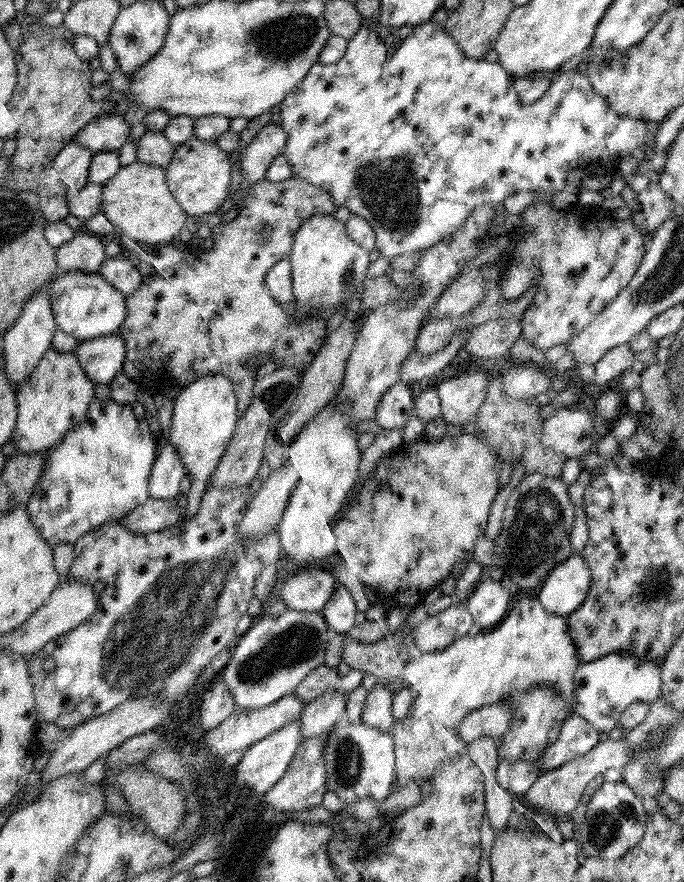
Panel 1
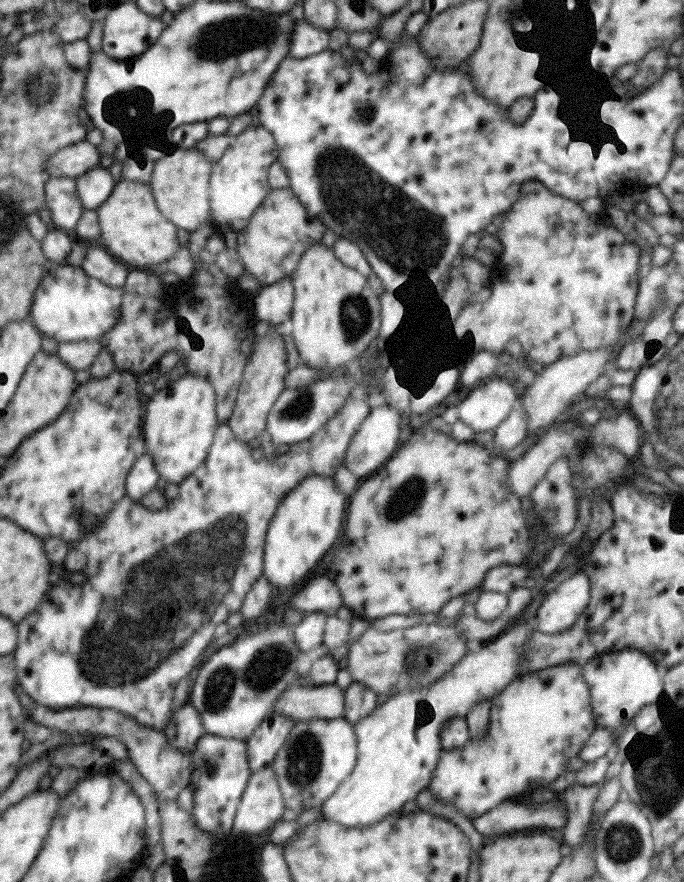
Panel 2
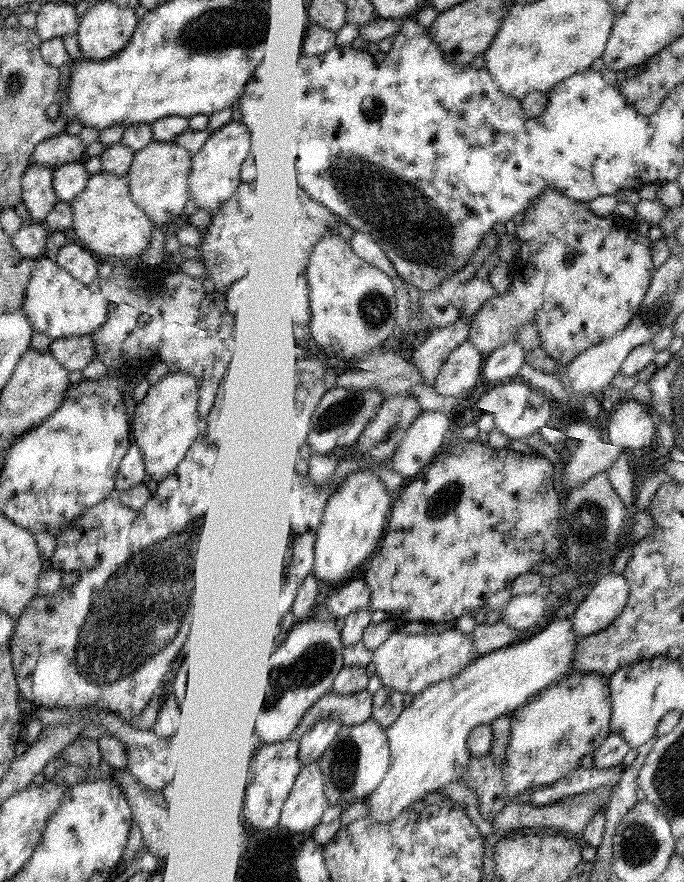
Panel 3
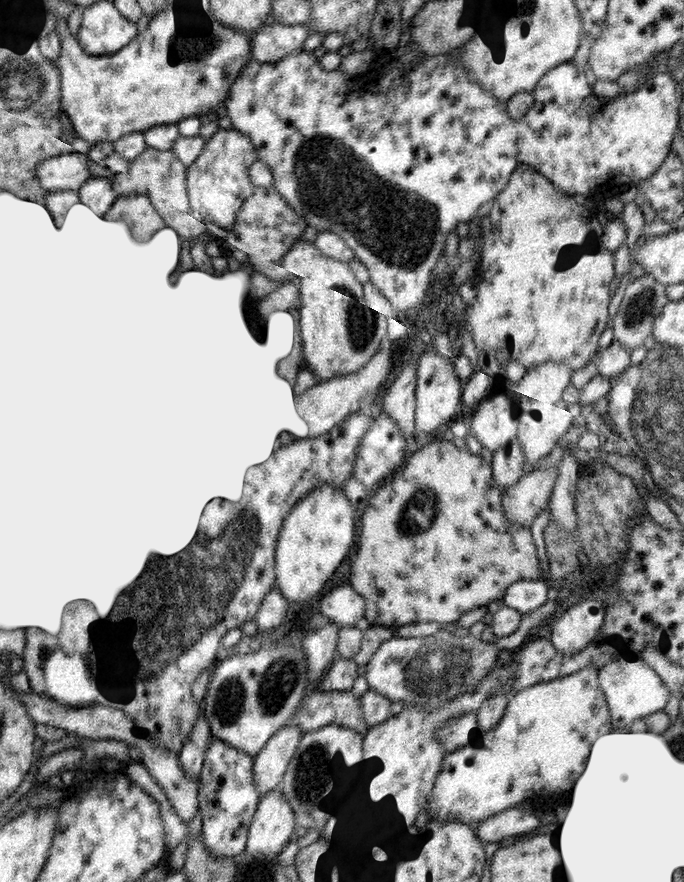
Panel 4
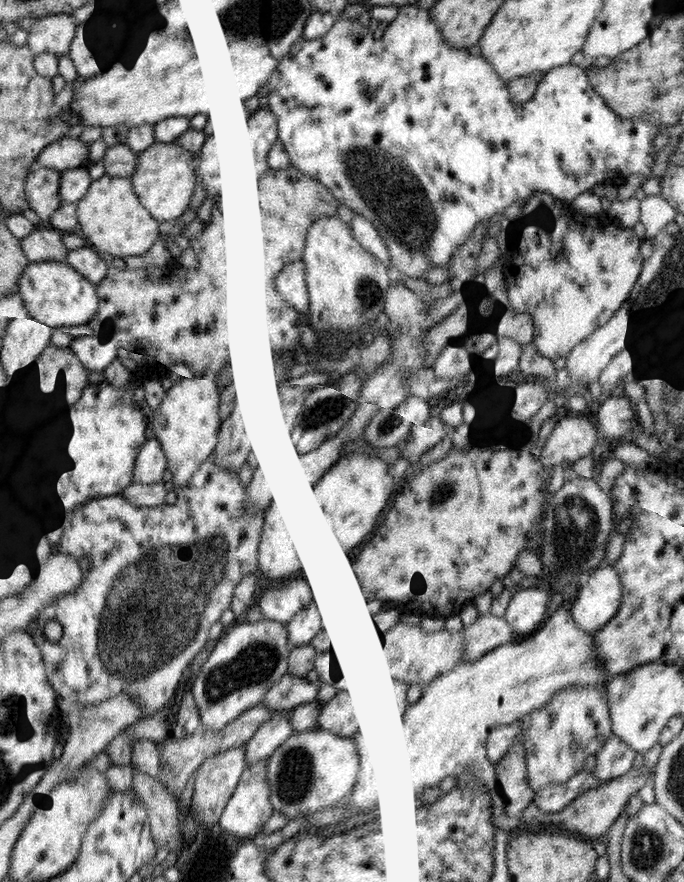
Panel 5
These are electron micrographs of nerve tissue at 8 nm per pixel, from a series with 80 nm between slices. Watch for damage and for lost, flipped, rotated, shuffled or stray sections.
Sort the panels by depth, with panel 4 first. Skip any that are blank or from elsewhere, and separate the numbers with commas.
4, 2, 3, 5, 1

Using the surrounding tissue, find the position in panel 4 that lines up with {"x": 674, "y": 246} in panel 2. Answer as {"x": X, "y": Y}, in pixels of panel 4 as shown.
{"x": 656, "y": 246}

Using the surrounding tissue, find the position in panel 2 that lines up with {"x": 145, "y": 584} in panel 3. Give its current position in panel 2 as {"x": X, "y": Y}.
{"x": 163, "y": 584}

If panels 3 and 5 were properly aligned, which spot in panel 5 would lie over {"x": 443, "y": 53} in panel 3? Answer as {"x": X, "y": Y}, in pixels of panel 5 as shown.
{"x": 437, "y": 40}

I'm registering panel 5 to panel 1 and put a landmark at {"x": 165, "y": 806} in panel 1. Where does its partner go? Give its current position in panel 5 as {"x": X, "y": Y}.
{"x": 158, "y": 806}

